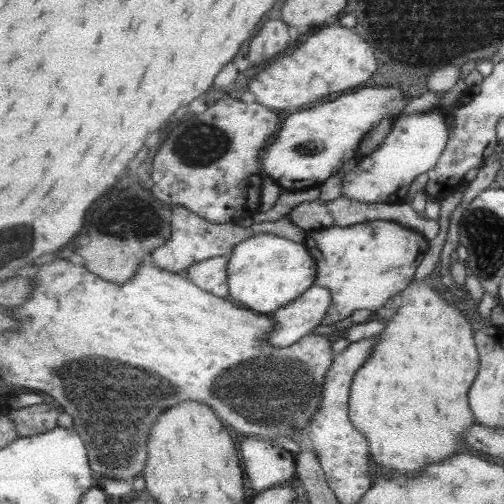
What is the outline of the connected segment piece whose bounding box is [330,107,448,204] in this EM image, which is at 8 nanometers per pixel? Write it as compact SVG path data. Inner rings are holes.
M438 107L423 112L415 112L410 115L404 115L402 112L397 115L390 123L391 130L386 134L387 138L383 139L381 146L373 150L369 156L363 156L359 162L348 172L341 172L337 168L330 176L343 174L341 176L341 197L345 197L359 202L372 203L399 203L407 195L407 188L418 174L423 174L437 162L443 147L448 139L448 130L443 123L446 114Z

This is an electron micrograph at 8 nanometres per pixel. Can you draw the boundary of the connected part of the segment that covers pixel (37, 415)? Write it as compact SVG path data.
M49 400L16 410L6 408L5 411L15 421L21 437L53 430L58 425L59 417L63 413L56 403Z

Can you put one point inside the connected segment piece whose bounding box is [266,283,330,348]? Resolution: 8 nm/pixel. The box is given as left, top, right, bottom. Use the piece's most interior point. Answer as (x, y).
(296, 319)

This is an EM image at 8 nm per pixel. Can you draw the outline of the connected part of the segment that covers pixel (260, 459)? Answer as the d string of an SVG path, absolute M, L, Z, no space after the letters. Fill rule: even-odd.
M239 440L241 462L257 492L289 483L295 474L294 455L276 443L264 440Z

